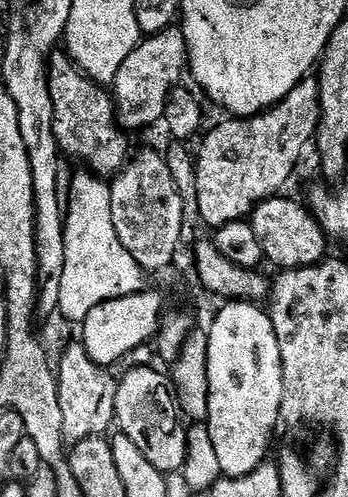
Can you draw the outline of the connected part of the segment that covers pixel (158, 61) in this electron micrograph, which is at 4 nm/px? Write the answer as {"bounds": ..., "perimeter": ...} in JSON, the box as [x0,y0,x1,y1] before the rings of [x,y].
{"bounds":[112,26,189,134],"perimeter":[[[178,26],[166,28],[155,36],[146,36],[136,50],[124,58],[112,85],[112,95],[119,125],[127,133],[134,134],[137,128],[150,128],[165,117],[168,98],[183,83],[182,75],[187,75],[189,59],[186,35]]]}

